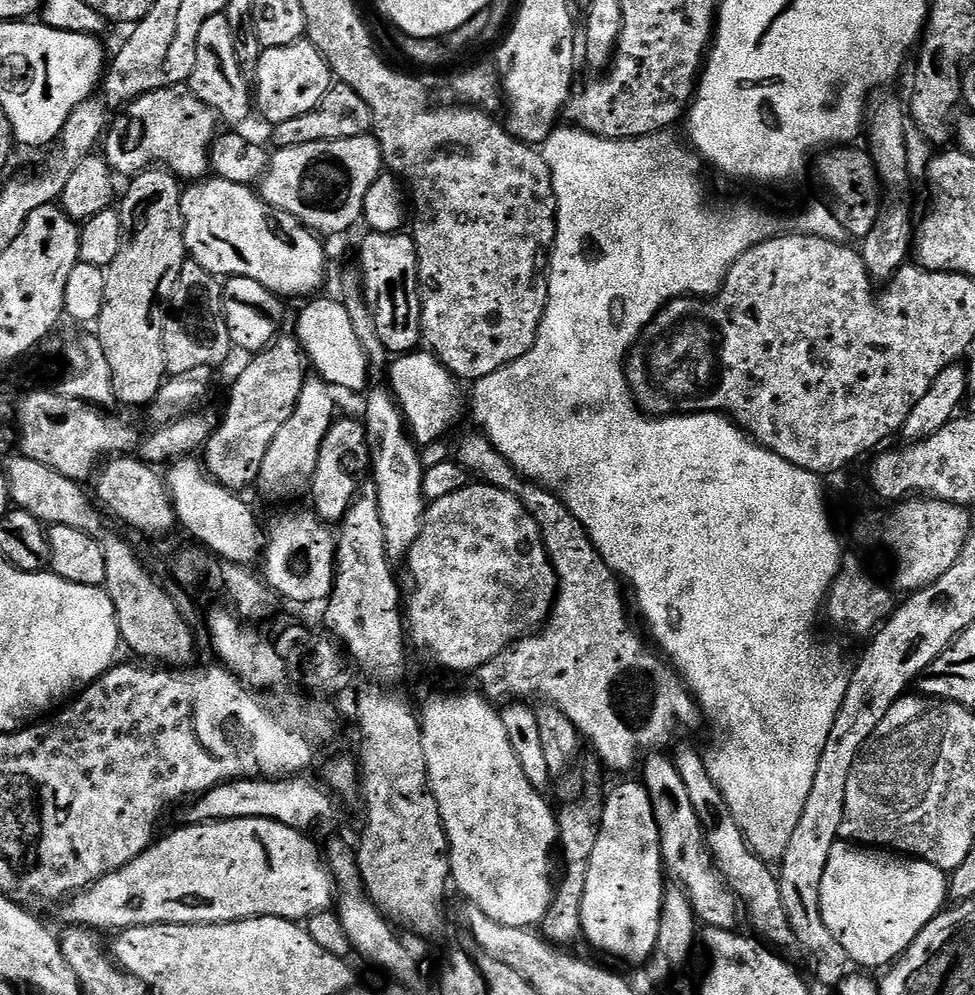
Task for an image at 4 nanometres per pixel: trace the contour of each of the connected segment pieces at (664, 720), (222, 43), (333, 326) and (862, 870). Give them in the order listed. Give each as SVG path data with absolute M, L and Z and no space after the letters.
M475 435L466 437L454 448L455 463L461 464L465 472L477 481L509 492L522 502L534 522L538 522L546 554L554 566L558 581L556 603L542 627L515 640L513 644L506 646L506 650L494 654L490 662L476 669L474 679L480 683L479 691L489 702L524 702L532 698L528 696L540 696L536 698L553 704L555 708L562 710L562 714L566 714L566 718L586 741L587 747L589 744L596 751L597 758L610 771L628 772L649 754L667 749L664 747L677 739L675 736L679 728L692 728L696 723L701 723L702 713L692 699L687 684L680 679L680 673L651 643L644 644L643 638L636 633L636 628L628 617L628 608L624 605L621 581L608 561L602 558L602 554L598 554L582 522L578 522L578 518L570 514L557 493L517 472L516 467L488 441L487 436Z
M221 14L214 18L206 18L202 30L198 34L196 61L190 74L187 87L210 110L216 112L221 121L228 126L240 126L251 112L254 112L254 92L250 87L249 77L240 70L238 54L234 54L234 34L230 34L230 22L227 15Z
M334 298L334 300L316 300L313 299L311 302L313 304L308 304L300 312L300 317L296 320L296 329L294 329L294 335L297 340L300 342L300 347L304 349L307 359L310 361L311 367L314 369L315 375L319 376L325 381L325 383L331 385L333 389L339 390L339 388L345 388L348 392L360 392L363 393L365 389L369 387L370 382L368 382L368 374L370 374L370 367L368 362L368 356L363 350L361 342L358 340L356 334L354 334L353 323L350 322L350 316L346 312L346 306L344 303L341 303L339 299Z
M837 842L830 850L826 874L822 874L822 922L853 965L861 964L864 970L887 969L941 911L940 892L942 896L945 880L945 873L925 860L901 858L891 851L855 842Z

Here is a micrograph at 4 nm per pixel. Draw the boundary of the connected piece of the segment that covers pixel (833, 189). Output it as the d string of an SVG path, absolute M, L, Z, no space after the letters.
M840 146L835 150L824 150L814 160L816 184L828 195L828 207L850 238L862 238L870 234L870 230L874 230L874 222L878 218L882 203L880 175L876 172L872 153L863 147L856 147L860 146Z

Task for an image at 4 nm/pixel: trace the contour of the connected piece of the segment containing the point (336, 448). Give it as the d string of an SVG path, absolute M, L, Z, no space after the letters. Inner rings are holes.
M337 419L329 428L325 440L321 444L321 452L318 454L317 469L311 480L310 496L312 494L311 507L317 516L325 522L343 521L344 516L350 510L350 506L360 494L362 481L370 468L368 454L368 431L359 419Z

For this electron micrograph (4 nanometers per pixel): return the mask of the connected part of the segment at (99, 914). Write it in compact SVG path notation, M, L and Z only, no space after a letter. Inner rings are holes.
M238 818L237 820L212 820L208 824L185 823L184 828L176 828L169 836L161 835L150 847L134 862L122 866L122 870L107 872L102 879L94 882L89 888L77 892L59 909L60 916L65 920L65 925L78 928L91 928L105 930L104 928L137 928L138 926L154 926L155 924L225 924L235 920L245 920L255 916L273 916L286 918L297 922L307 921L317 912L327 912L334 904L334 881L332 873L328 870L325 853L311 839L311 835L294 830L290 826L282 826L282 822L274 822L266 818Z

